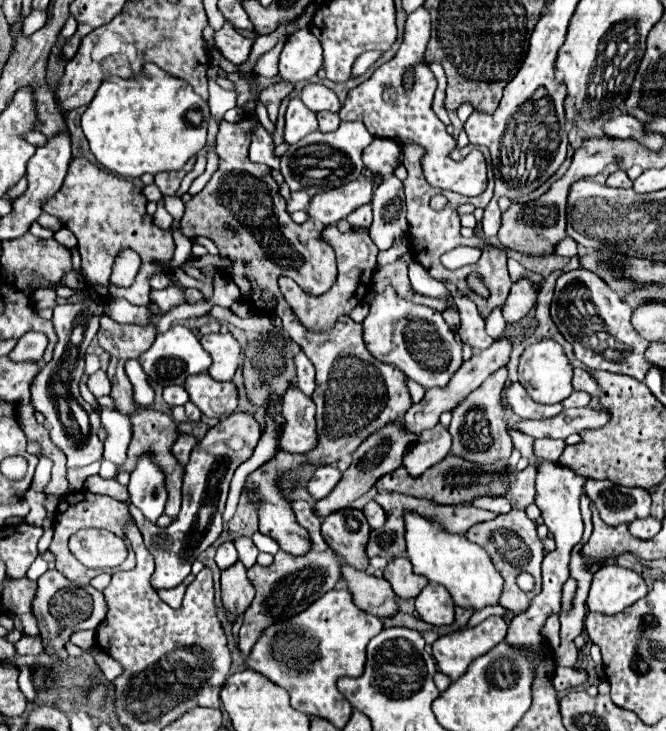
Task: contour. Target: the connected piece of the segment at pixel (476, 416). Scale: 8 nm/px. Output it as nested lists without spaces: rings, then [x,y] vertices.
[[[499,368],[495,374],[491,374],[479,388],[475,388],[455,410],[453,420],[449,426],[449,432],[453,436],[451,454],[461,456],[475,464],[493,464],[497,460],[509,460],[513,442],[509,440],[507,432],[507,416],[505,406],[501,402],[501,392],[507,382],[507,368]]]

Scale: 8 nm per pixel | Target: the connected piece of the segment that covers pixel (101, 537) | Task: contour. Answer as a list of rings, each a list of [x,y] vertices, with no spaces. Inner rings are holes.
[[[87,528],[69,540],[69,550],[89,568],[115,568],[127,558],[127,546],[105,529]]]

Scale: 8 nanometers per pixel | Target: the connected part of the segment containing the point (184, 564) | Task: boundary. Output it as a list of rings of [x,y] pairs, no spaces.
[[[235,412],[223,418],[217,426],[213,426],[205,434],[205,438],[191,450],[189,462],[185,466],[181,512],[173,520],[171,526],[159,528],[157,524],[151,524],[132,503],[127,504],[137,522],[137,528],[143,534],[147,550],[155,558],[155,572],[151,576],[151,586],[155,590],[175,588],[177,584],[181,584],[191,574],[191,566],[197,560],[197,556],[219,538],[223,530],[221,516],[223,516],[225,502],[227,502],[229,482],[237,466],[253,454],[259,442],[259,436],[261,432],[259,432],[257,420],[243,412]]]

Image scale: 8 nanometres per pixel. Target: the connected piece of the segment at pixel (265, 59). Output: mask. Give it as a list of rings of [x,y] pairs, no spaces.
[[[287,38],[279,40],[279,42],[273,46],[273,50],[265,52],[263,56],[259,56],[257,64],[253,66],[253,72],[255,72],[255,74],[259,74],[259,76],[263,76],[263,78],[275,78],[275,76],[277,76],[277,72],[279,72],[279,70],[277,70],[279,50],[283,50],[285,42],[287,42]]]

